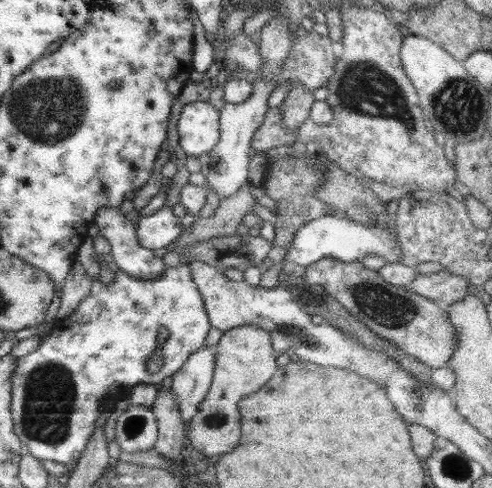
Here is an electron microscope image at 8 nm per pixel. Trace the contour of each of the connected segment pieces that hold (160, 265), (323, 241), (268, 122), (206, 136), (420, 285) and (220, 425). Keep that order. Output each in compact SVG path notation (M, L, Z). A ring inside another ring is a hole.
M105 207L97 213L95 224L99 229L99 234L103 236L112 246L112 256L120 270L132 275L133 278L141 280L157 280L161 278L169 266L163 260L155 255L155 251L145 247L140 243L138 230L135 230L135 224L115 207Z
M392 200L388 203L389 206L386 206L387 228L379 228L377 225L361 226L357 222L331 214L313 218L309 223L304 223L297 229L293 241L286 248L284 260L299 264L299 266L307 266L322 258L336 258L341 262L360 262L366 254L376 254L389 264L397 263L400 257L400 243L397 242L397 236L395 236L393 214L398 204L397 201L392 202Z
M275 107L266 111L261 125L253 133L250 146L257 153L262 153L272 148L285 146L285 144L291 145L294 140L294 134L285 132L281 122L281 112Z
M197 101L185 106L178 120L178 135L187 156L209 153L220 141L220 113L213 102Z
M442 270L425 275L417 273L412 281L403 287L429 300L439 300L449 305L467 295L467 285L469 285L468 282L462 276L455 276Z
M252 325L239 326L223 332L214 350L214 366L210 387L203 400L199 401L197 414L189 423L188 437L190 444L195 448L195 456L219 456L231 452L240 442L240 413L239 402L243 397L259 390L276 372L278 368L273 357L269 333L260 327Z

